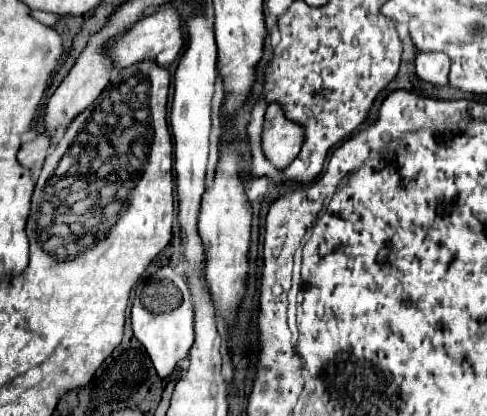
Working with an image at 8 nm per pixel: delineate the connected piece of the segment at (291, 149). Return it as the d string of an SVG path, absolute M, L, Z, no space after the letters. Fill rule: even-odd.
M269 104L263 130L263 152L269 162L277 168L291 164L301 150L303 132L305 130L301 130L301 126L285 118L285 110L281 110L281 106Z

